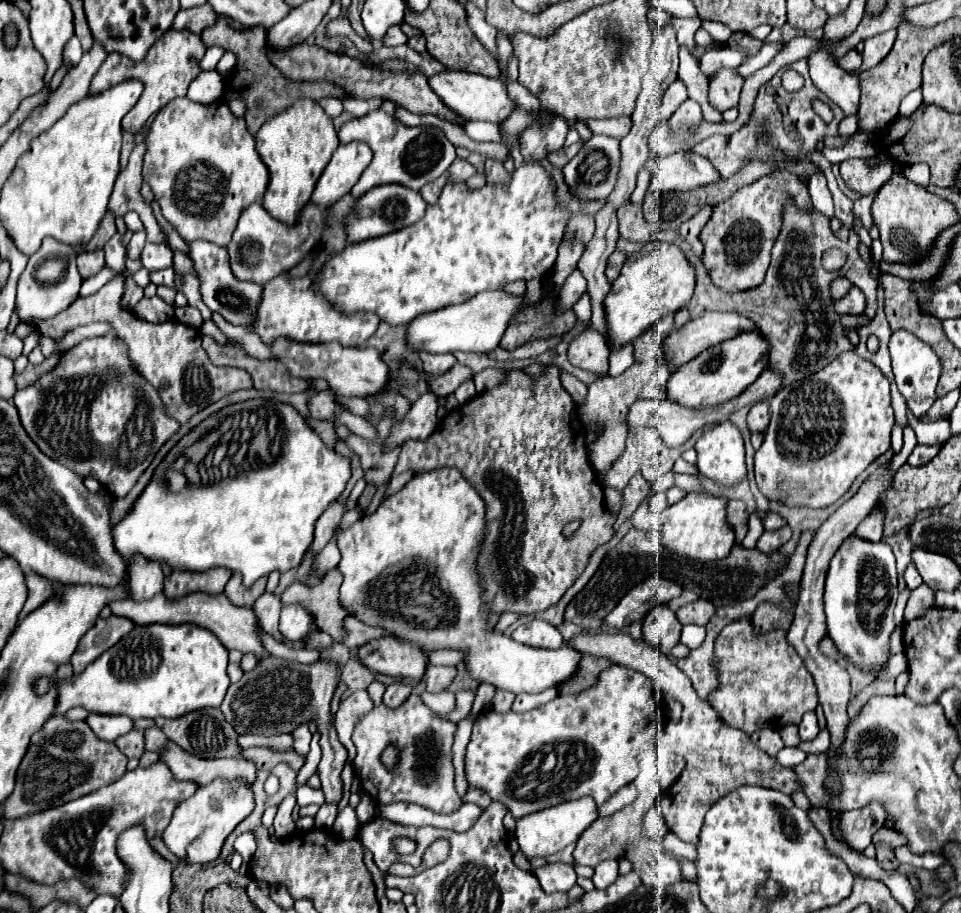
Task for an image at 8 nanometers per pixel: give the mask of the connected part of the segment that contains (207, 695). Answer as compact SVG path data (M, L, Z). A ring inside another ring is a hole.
M196 624L134 626L134 630L128 636L124 636L118 644L106 650L100 658L96 658L96 662L92 662L82 674L74 676L72 682L58 682L56 714L64 714L74 706L84 706L88 712L124 714L128 718L176 718L196 708L218 708L224 700L226 688L230 686L226 666L226 648L212 632Z

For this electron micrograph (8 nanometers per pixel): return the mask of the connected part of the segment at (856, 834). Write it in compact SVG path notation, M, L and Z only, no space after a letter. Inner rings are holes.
M868 804L858 810L840 812L838 830L844 840L856 850L864 850L872 842L872 834L884 824L884 808L880 804Z

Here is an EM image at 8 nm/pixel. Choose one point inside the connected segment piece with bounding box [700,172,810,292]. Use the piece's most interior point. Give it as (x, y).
(737, 239)

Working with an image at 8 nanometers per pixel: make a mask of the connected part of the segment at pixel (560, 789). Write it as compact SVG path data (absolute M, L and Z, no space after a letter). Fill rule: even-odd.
M612 664L598 674L594 686L580 694L558 696L540 708L520 714L512 710L500 714L484 708L474 720L472 738L466 748L466 780L470 786L490 794L492 800L502 802L516 820L582 796L592 796L600 806L638 776L640 750L655 748L656 732L658 704L652 680L642 672L632 672L632 668Z

